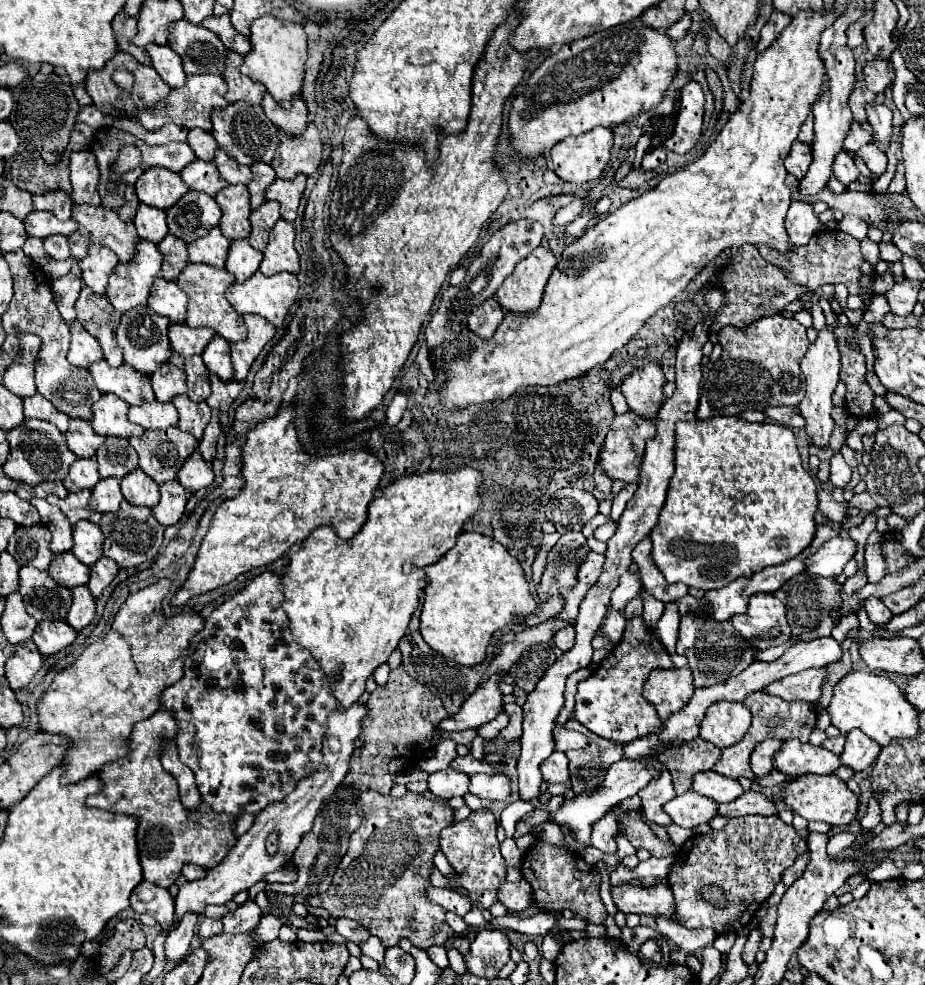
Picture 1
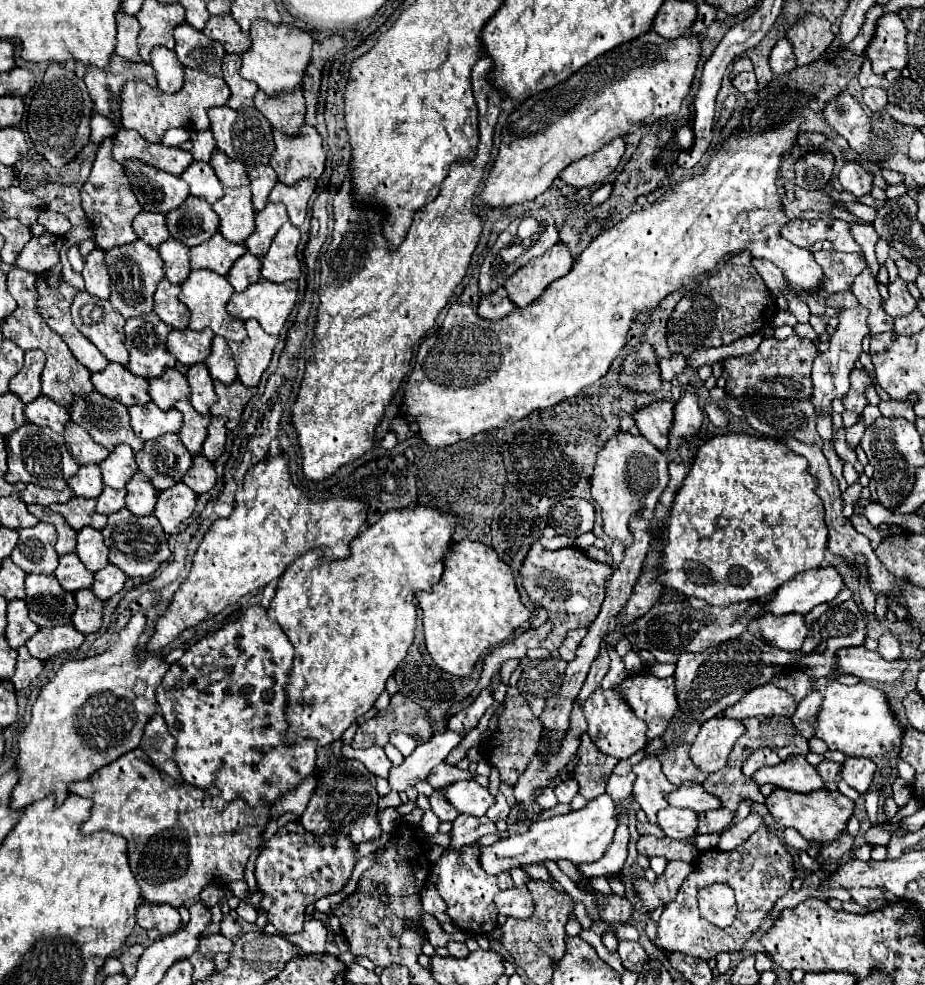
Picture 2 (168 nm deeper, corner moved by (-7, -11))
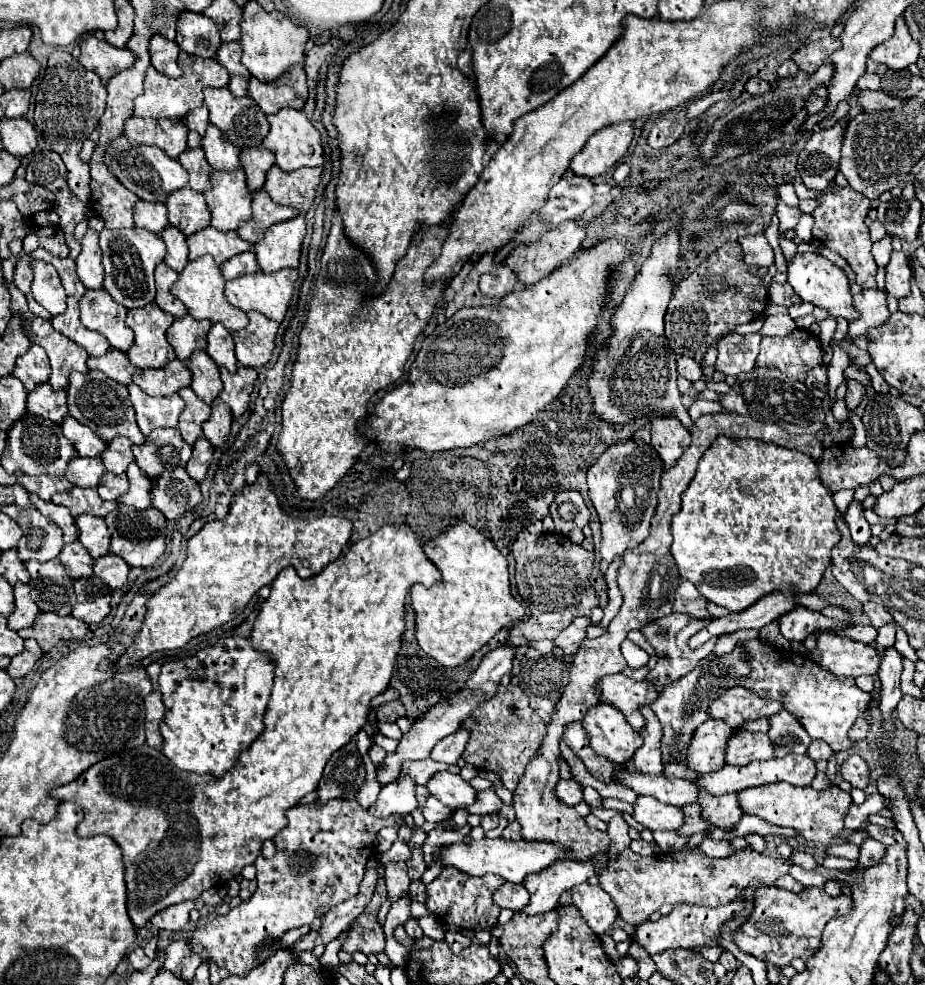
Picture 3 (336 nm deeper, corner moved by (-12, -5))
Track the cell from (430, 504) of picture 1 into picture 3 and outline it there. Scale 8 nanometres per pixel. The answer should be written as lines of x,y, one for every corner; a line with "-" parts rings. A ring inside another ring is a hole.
406,523
380,527
308,579
300,577
296,569
288,565
272,583
270,597
262,603
252,629
256,649
270,651
276,663
264,731
256,745
240,755
230,777
224,775
216,779
180,771
170,765
162,751
142,745
92,765
76,781
52,791
60,801
74,799
82,805
84,821
78,825
80,837
108,835
120,845
126,865
128,913
136,927
144,927
160,909
194,901
202,891
238,877
244,865
256,861
264,841
286,827
286,809
316,789
332,753
362,729
370,701
388,687
406,631
406,593
416,583
432,587
436,581
440,581
440,571
426,557
422,535
-
234,779
240,779
240,787
234,787

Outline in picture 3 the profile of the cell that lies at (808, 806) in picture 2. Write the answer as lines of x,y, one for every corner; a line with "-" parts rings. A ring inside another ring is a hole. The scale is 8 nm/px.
772,783
772,785
744,789
738,793
738,799
740,799
744,813
758,815
772,825
794,827
806,841
824,843
824,845
842,833
844,817
852,805
850,793
842,791
838,785
832,785
824,791
816,791
812,787
794,787
788,783

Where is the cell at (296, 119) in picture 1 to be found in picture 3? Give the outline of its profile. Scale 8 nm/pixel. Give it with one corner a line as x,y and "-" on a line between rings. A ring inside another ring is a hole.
294,65
280,77
280,81
272,83
262,83
252,77
248,95
260,105
260,109
266,115
274,115
284,107
290,109
302,109
308,97
308,87
306,87
306,73
302,65

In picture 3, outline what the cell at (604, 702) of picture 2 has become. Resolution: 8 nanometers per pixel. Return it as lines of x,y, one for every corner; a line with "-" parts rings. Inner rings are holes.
598,703
596,707
588,709
582,725
588,731
590,747
614,763
630,761
634,751
642,745
640,731
632,729
624,713
620,713
620,709
614,705

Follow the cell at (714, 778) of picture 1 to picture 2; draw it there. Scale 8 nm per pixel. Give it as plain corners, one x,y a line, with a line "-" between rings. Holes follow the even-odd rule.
681,783
677,791
667,795
667,803
671,807
683,807
683,809
693,809
693,811
709,811
709,809
719,809
721,803
715,795
709,795
701,785
697,783

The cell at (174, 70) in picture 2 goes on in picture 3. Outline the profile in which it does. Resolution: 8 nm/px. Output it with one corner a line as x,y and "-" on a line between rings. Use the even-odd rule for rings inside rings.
152,37
150,41
150,57
152,57
152,65
168,75
168,77
178,77
178,73
182,71
178,65
178,53
180,47
176,45
176,41
168,41
166,37

